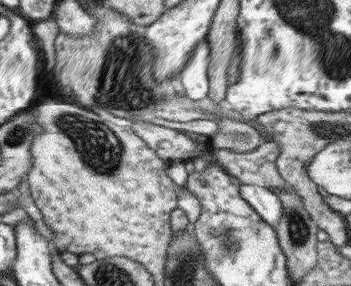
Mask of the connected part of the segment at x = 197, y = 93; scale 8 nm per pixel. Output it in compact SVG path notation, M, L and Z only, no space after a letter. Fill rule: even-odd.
M202 40L192 47L188 53L188 59L182 69L176 73L177 80L180 82L181 91L192 101L198 101L207 95L208 77L206 70L210 63L208 54L208 44Z

